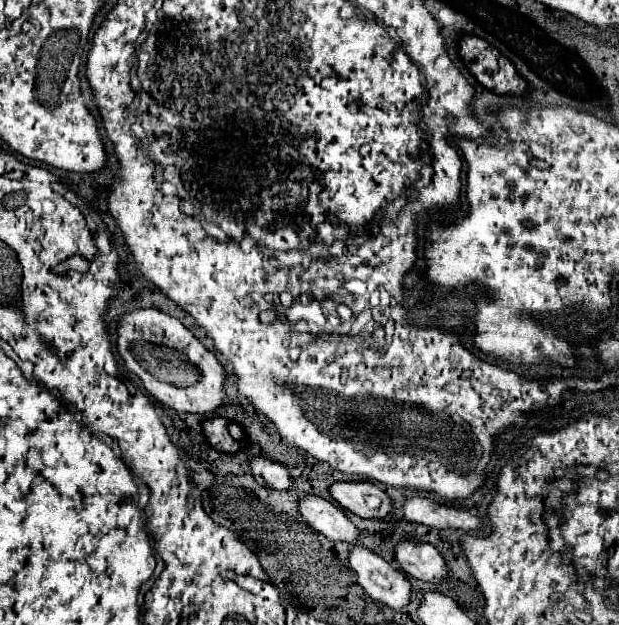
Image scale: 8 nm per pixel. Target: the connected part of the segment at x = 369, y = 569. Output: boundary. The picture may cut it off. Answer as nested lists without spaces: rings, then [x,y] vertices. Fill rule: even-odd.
[[[353,545],[347,559],[351,569],[357,573],[357,583],[371,599],[385,603],[391,609],[401,609],[409,603],[409,581],[383,557],[363,545]]]

